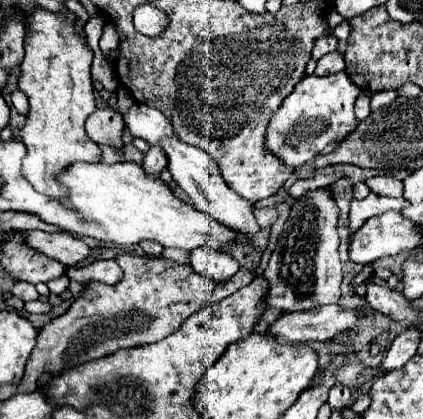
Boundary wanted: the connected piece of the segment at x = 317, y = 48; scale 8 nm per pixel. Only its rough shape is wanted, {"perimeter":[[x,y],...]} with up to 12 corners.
{"perimeter":[[333,35],[319,37],[311,51],[313,59],[333,51],[337,39]]}

